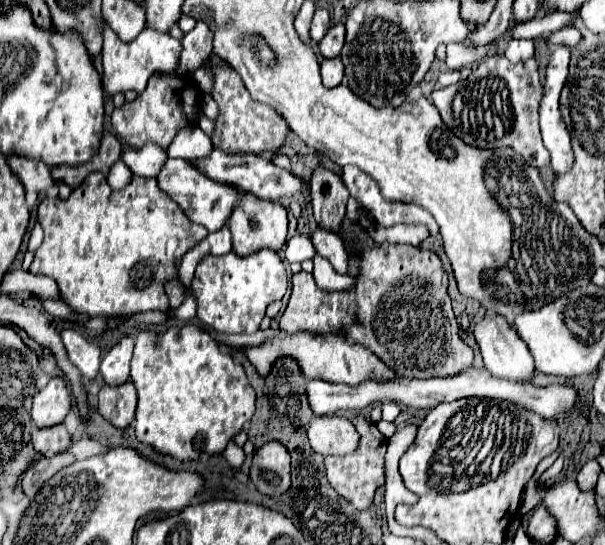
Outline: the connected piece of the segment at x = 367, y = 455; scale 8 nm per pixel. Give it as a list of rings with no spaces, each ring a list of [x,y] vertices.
[[[362,417],[354,419],[354,425],[360,433],[360,447],[346,457],[326,457],[326,473],[330,485],[346,497],[356,509],[366,509],[372,503],[374,491],[384,483],[384,453],[386,453],[386,443],[388,439],[378,431],[378,427]]]

